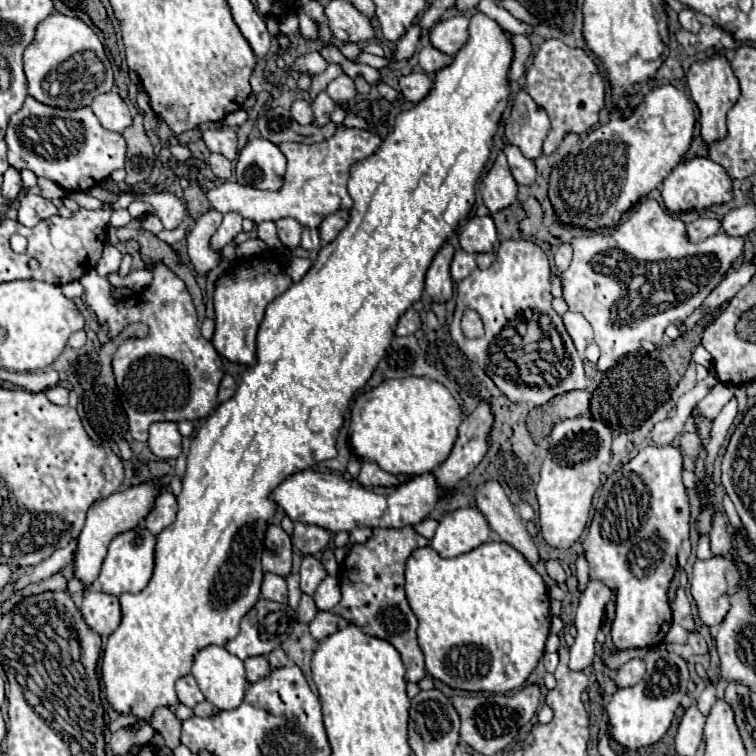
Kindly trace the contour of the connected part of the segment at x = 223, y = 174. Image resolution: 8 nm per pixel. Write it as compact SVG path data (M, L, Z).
M210 154L208 160L212 172L220 178L220 180L228 180L232 176L232 162L228 158L224 158L222 154Z

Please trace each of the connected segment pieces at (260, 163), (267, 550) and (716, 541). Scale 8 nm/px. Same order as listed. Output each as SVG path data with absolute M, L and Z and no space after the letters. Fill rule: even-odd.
M252 138L242 148L236 164L236 176L240 184L260 190L278 190L286 172L286 158L282 150L266 140Z
M270 524L264 542L264 556L262 556L264 572L274 572L278 576L288 576L292 568L292 544L290 536L280 528Z
M716 512L714 522L712 522L712 530L710 530L710 544L712 544L712 552L714 554L728 554L730 550L730 534L726 532L726 516L724 512Z

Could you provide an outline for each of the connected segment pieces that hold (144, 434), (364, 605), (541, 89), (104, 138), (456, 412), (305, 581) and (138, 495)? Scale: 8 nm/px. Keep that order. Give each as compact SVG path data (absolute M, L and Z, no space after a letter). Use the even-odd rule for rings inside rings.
M154 262L152 274L154 280L144 292L124 300L114 300L114 287L94 270L88 270L84 280L80 280L86 290L86 304L96 312L99 324L105 322L109 339L115 338L130 322L144 322L148 326L148 336L128 338L112 358L116 386L128 414L130 434L138 442L148 440L152 422L206 418L218 404L216 392L224 374L220 354L212 342L200 334L202 324L186 284L164 262Z
M412 526L406 528L376 528L372 538L360 546L354 546L344 564L338 570L338 580L342 588L342 600L336 606L336 614L362 626L364 632L388 640L402 656L408 682L420 682L426 676L424 652L416 640L418 620L410 610L404 594L404 564L412 550L426 546L428 540L414 532Z
M544 40L534 52L532 64L526 70L526 90L552 120L552 130L544 140L544 154L552 154L562 142L564 134L584 134L598 124L598 116L604 106L604 80L594 60L584 50L570 48L562 40Z
M28 96L24 106L12 116L6 132L8 162L16 170L30 168L36 176L50 178L66 192L86 192L96 182L124 168L126 142L118 132L106 130L90 106L76 110L52 108Z
M418 376L384 380L374 390L364 392L356 398L352 406L352 418L350 418L350 446L358 458L372 460L390 474L418 476L424 472L432 472L436 466L440 466L448 458L458 438L458 428L462 420L460 416L462 412L458 402L450 394L450 390L436 380L418 378Z
M306 556L302 560L302 568L300 568L300 588L306 594L314 594L318 584L328 576L324 564L320 558L316 556Z
M138 484L130 490L120 490L114 492L112 496L96 502L90 510L88 510L88 518L86 518L86 526L80 532L78 538L78 550L76 550L76 576L82 578L86 584L92 584L98 578L100 572L100 564L106 556L106 548L110 544L110 540L124 532L124 530L132 530L136 526L140 526L148 514L148 510L152 508L152 502L158 494L158 488L154 484Z

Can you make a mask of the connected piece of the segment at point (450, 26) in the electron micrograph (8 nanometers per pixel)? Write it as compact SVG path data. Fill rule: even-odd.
M458 14L448 20L440 20L430 30L430 44L446 54L456 54L468 42L470 18Z

